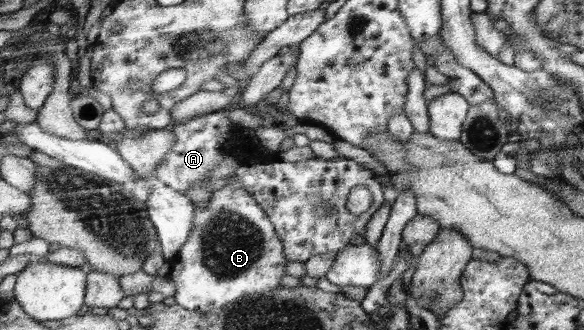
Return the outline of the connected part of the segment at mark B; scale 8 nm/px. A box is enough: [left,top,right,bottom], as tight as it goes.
[168,182,288,313]

